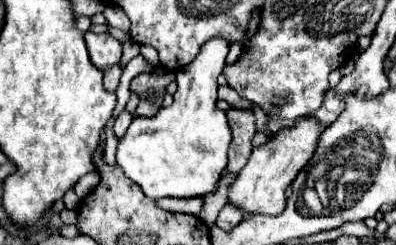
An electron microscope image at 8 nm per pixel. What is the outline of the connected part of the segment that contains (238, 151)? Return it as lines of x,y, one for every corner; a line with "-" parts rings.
230,108
226,112
230,130
232,130
232,148
228,150
228,172
238,174
240,168
246,166
252,152
252,136
256,132
256,120
252,110
236,110

